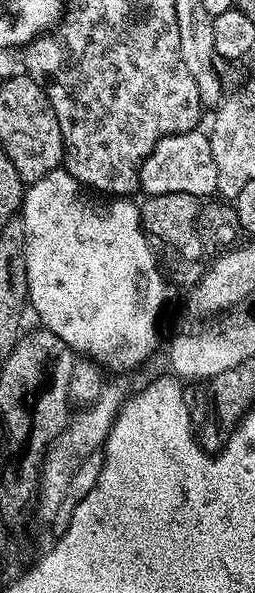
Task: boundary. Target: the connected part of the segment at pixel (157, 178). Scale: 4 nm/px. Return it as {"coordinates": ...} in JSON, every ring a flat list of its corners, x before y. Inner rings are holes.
{"coordinates":[[196,129,180,135,167,135,155,143,155,148,139,167,139,187,144,191,144,196,189,193,196,197,211,197,218,192,217,169,213,165,211,140,201,132,202,130]]}

